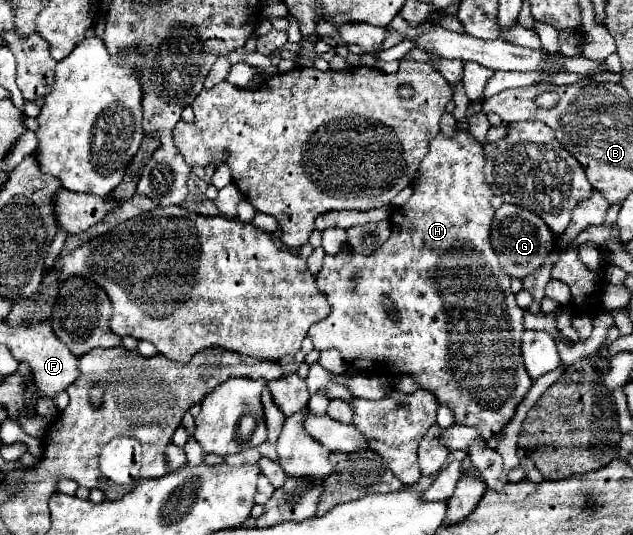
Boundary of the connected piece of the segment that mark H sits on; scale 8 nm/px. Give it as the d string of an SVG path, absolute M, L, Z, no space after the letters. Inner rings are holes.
M455 126L453 136L439 132L419 164L419 178L413 182L411 200L389 218L391 236L387 242L371 256L359 256L351 248L325 254L317 282L323 294L327 294L331 312L309 328L309 338L315 350L335 348L349 366L365 374L415 376L421 388L431 390L439 402L451 408L455 422L477 428L489 440L511 420L533 380L523 366L521 354L525 310L517 306L511 292L511 276L499 266L497 254L491 248L489 232L495 216L491 200L495 194L485 182L483 166L483 148L471 132L459 126ZM383 296L389 296L399 312L399 322L387 318Z

